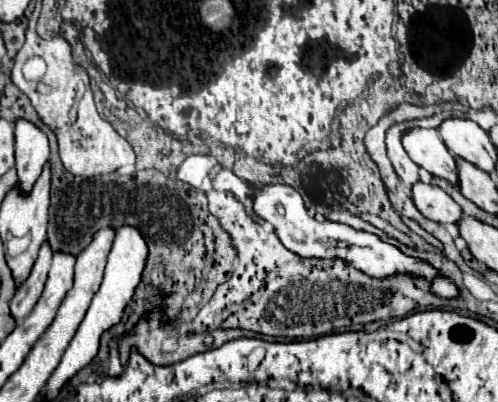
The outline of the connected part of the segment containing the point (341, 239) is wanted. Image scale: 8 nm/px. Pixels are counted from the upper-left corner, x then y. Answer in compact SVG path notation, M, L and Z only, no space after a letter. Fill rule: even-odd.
M251 183L251 203L253 203L253 211L257 217L273 223L277 237L281 239L281 243L297 253L299 257L341 257L345 261L349 261L353 267L361 269L363 273L369 273L371 277L389 277L393 273L413 273L419 277L425 277L431 281L431 289L433 293L437 293L443 299L453 299L457 297L457 287L447 279L441 277L431 265L425 265L425 261L413 261L413 257L403 255L397 247L383 243L377 235L371 233L363 233L363 231L355 231L347 225L341 223L331 223L331 221L317 221L313 219L303 201L301 195L289 187L289 185L279 185L279 183Z

